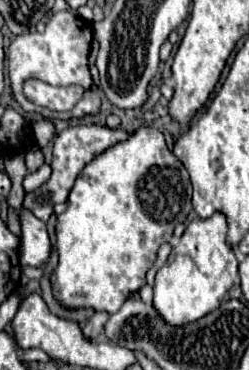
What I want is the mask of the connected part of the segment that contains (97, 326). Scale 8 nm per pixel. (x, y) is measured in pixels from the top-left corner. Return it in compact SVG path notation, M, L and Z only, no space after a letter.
M97 311L97 313L85 323L85 327L83 327L83 335L85 335L87 339L97 337L97 335L103 331L103 325L105 325L107 319L109 319L109 313L107 313L107 311Z

